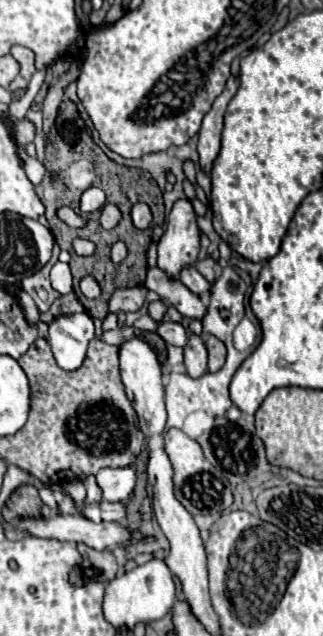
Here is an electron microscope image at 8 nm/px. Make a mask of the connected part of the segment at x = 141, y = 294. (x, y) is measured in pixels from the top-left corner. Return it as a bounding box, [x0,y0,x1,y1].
[108,286,146,314]

